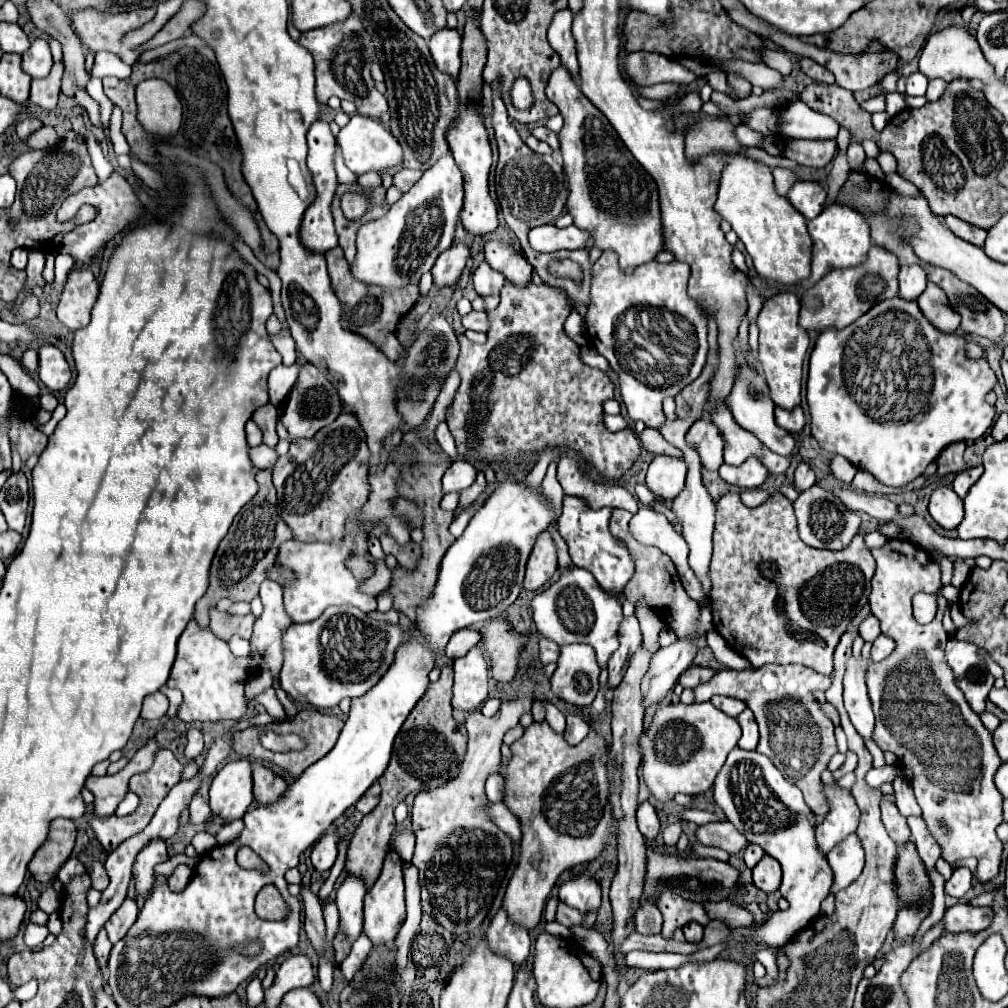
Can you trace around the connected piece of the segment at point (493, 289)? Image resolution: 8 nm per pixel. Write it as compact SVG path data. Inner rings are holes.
M481 263L475 273L473 273L473 283L475 283L475 291L481 295L481 297L487 297L487 295L497 295L501 291L501 285L503 285L505 277L491 269L489 263Z

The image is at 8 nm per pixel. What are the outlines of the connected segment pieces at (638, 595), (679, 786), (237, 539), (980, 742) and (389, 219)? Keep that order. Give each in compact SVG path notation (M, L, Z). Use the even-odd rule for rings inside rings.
M613 509L613 517L610 519L610 531L615 533L617 537L621 537L629 551L633 553L633 559L635 559L635 575L633 579L629 581L629 585L625 587L625 595L637 605L641 599L653 607L661 619L665 619L665 623L675 631L675 635L679 639L687 639L687 637L693 637L697 633L697 619L699 619L699 609L697 609L697 601L693 601L683 585L681 585L681 579L677 575L677 569L673 565L673 561L669 559L669 555L661 553L661 549L657 547L651 547L651 545L641 545L635 537L631 537L629 532L629 522L632 518L632 514L628 511L621 511L621 509Z
M669 703L659 707L653 723L639 739L641 761L645 757L643 779L647 789L661 803L671 801L677 793L703 795L713 785L729 751L737 747L739 737L741 727L737 719L713 709L711 703Z
M271 469L257 471L257 483L259 493L235 517L227 537L221 541L215 553L211 565L211 585L195 605L195 619L201 627L207 627L207 611L217 605L219 599L229 597L233 601L251 601L253 597L257 597L267 569L275 563L279 545L293 537L287 523L281 519L281 509L277 507L277 491L271 483Z
M889 539L885 547L873 549L871 553L877 561L877 571L871 581L873 591L869 597L871 613L879 619L881 631L891 639L895 639L897 643L895 651L887 659L871 663L867 667L867 689L877 719L873 739L883 751L893 751L905 767L909 765L909 773L913 773L911 785L917 803L923 811L923 819L929 831L943 849L943 859L947 863L953 863L963 857L975 857L979 861L977 863L979 881L989 883L999 873L1003 853L1003 843L995 835L995 829L1003 823L1003 807L1001 807L1003 797L993 783L993 775L999 769L1001 759L993 747L991 731L985 729L979 715L969 707L967 699L963 697L961 689L955 683L951 667L945 661L947 633L941 625L941 619L947 609L947 599L939 595L939 589L943 587L941 567L931 559L931 555L925 549L919 549L917 545L901 539ZM919 591L937 595L939 603L937 619L933 619L929 625L919 625L911 613L911 599Z
M447 153L433 167L429 167L423 173L423 177L397 203L391 205L391 209L385 217L359 227L359 231L357 231L357 257L355 257L355 263L351 267L353 277L357 277L359 281L365 281L365 283L383 285L383 287L401 287L401 285L407 285L409 281L419 281L423 273L431 271L439 253L449 249L449 245L453 243L455 223L457 223L461 207L463 207L461 171L457 169L453 155Z

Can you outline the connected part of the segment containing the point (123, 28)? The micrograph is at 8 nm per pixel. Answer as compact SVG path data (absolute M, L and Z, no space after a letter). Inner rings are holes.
M79 9L71 13L71 25L77 33L77 37L81 39L81 45L91 49L91 51L111 51L115 55L119 55L125 63L133 65L139 55L143 53L141 49L137 51L137 45L125 45L123 37L133 31L143 27L145 23L149 23L155 17L153 9L137 9L137 11L127 11L127 13L101 13L97 9Z

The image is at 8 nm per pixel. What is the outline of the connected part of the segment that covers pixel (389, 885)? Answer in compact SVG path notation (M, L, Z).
M389 851L385 855L381 875L365 895L363 917L365 917L363 931L375 945L381 945L381 941L393 941L401 923L405 921L405 885L403 885L403 873L401 873L401 857L395 851Z

